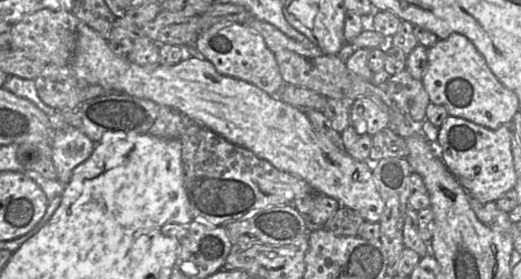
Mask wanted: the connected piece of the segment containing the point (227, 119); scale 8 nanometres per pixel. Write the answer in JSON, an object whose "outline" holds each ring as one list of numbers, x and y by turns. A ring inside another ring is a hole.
{"outline":[[79,22,77,45,70,67,80,80,85,80,91,85,100,85,107,93,124,93,176,109,229,142,244,147,257,157,267,160,277,169,302,178,315,193,336,199,340,206,349,207,359,212,365,221,380,222,384,211,384,202,376,188,373,171,366,160,354,159,345,149,338,148,327,137,319,134,304,109,287,104,277,96,271,96,249,82,218,73,214,65,207,59,185,57,175,65,158,63,140,66,131,62,127,56,113,53,106,39,85,23]]}

